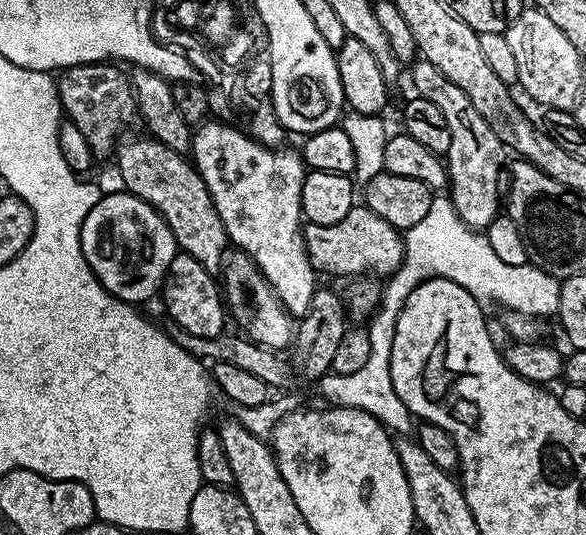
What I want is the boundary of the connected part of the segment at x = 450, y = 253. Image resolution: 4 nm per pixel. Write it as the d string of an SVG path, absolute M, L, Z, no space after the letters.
M449 198L432 199L429 214L421 218L416 226L404 231L404 258L397 271L392 272L384 281L380 291L379 307L367 324L372 351L364 368L353 375L336 377L327 373L317 382L326 403L332 407L360 409L368 413L394 435L409 436L415 428L411 412L397 397L393 390L391 358L393 335L396 333L397 318L404 308L405 299L426 279L457 281L462 288L468 289L476 300L485 303L504 304L511 314L540 318L554 317L559 311L561 294L560 281L545 270L528 262L521 266L506 265L497 257L489 245L486 235L469 228L455 212Z

